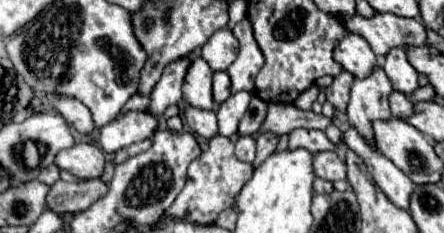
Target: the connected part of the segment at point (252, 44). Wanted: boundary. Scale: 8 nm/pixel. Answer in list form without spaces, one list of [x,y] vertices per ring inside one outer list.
[[[244,17],[236,27],[232,29],[234,37],[240,41],[240,53],[238,59],[228,67],[228,75],[232,79],[232,93],[236,91],[254,91],[254,77],[264,65],[264,55],[254,39],[252,23],[248,17]]]

